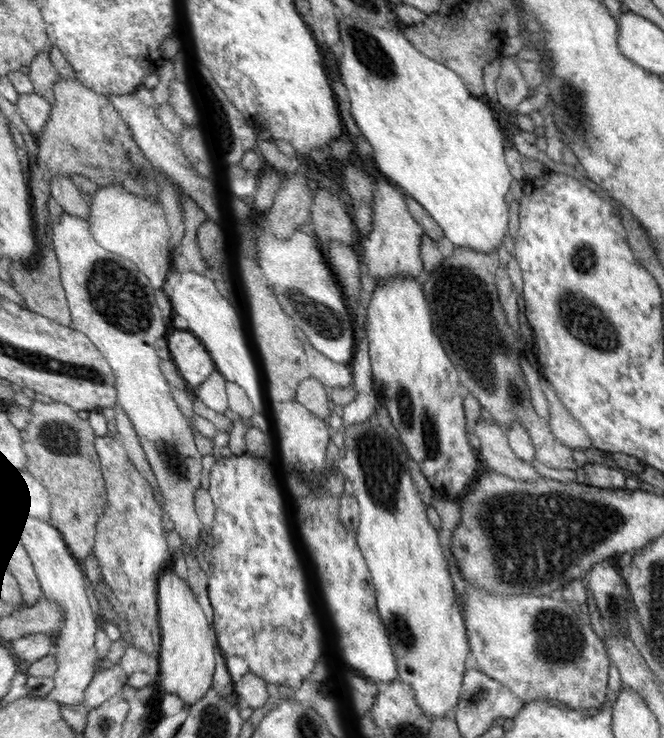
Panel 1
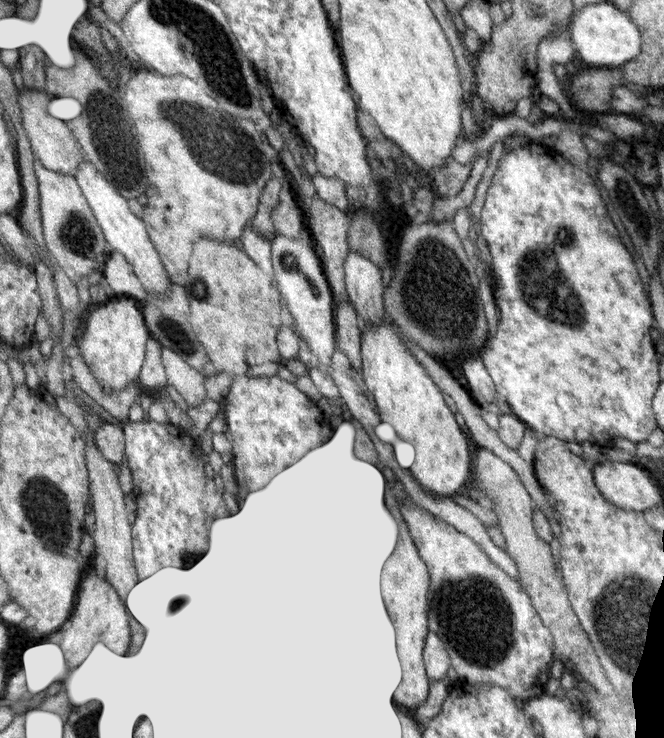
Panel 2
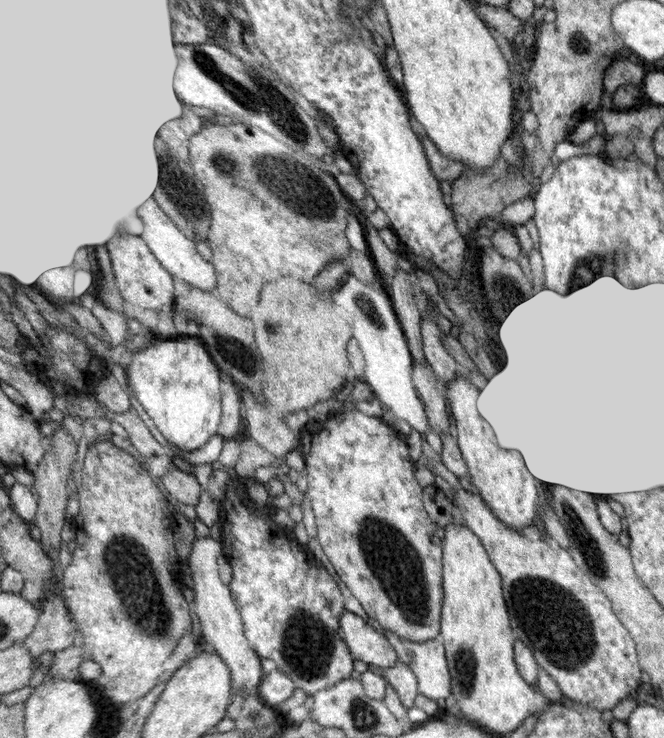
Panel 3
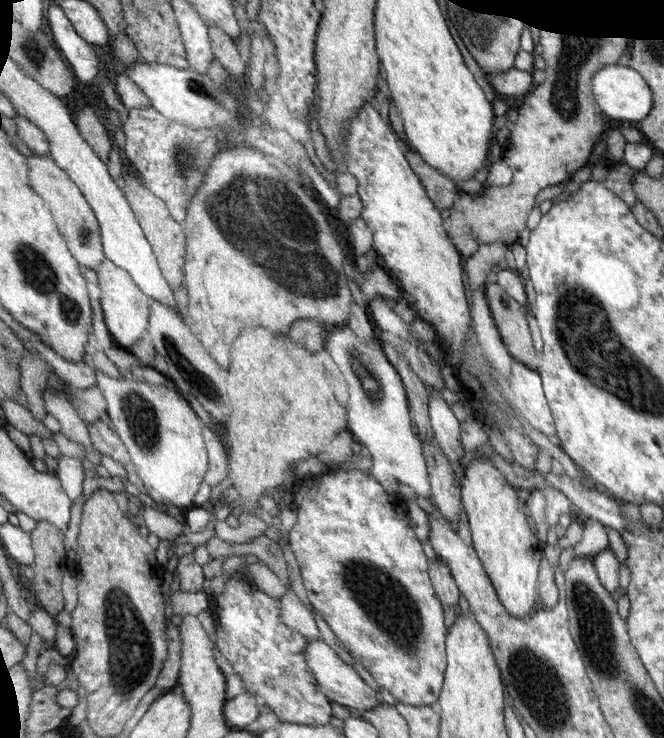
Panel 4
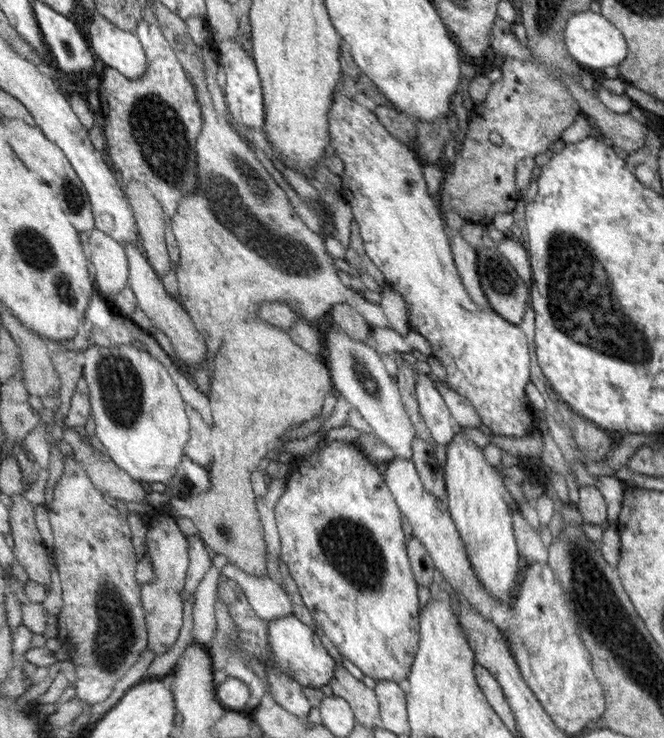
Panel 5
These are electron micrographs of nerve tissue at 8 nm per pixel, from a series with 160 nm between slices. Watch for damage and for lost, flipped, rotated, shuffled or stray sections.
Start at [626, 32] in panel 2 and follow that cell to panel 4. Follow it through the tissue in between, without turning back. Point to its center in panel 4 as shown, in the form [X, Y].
[621, 91]

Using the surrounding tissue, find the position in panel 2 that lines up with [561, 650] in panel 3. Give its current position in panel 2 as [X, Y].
[474, 646]

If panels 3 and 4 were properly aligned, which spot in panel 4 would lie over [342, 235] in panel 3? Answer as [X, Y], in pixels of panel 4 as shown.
[327, 265]

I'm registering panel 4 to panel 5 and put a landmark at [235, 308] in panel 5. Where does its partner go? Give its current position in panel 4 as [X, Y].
[246, 333]

